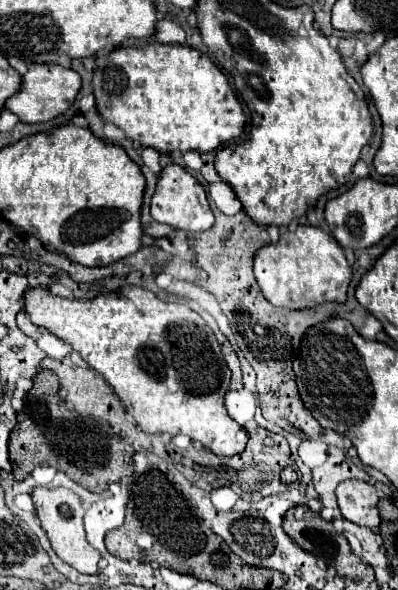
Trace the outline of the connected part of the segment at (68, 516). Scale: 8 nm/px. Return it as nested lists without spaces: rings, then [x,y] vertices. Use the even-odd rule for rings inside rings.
[[[36,488],[32,492],[36,510],[38,510],[38,518],[48,534],[48,540],[54,548],[54,552],[72,568],[76,568],[82,574],[96,574],[98,572],[98,562],[100,562],[100,552],[96,548],[92,548],[86,540],[86,532],[84,532],[84,508],[80,498],[68,490],[68,488]]]

